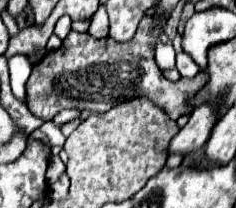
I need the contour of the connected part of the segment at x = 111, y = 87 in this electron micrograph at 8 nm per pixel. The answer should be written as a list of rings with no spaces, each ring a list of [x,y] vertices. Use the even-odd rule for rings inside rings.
[[[145,16],[139,22],[135,38],[129,42],[115,42],[113,38],[95,40],[89,34],[71,32],[63,42],[63,48],[47,52],[39,64],[33,66],[31,76],[25,84],[27,108],[41,120],[53,120],[57,112],[65,108],[79,108],[91,112],[107,112],[109,108],[125,102],[127,98],[137,98],[145,94],[151,102],[163,108],[171,120],[183,114],[191,114],[189,100],[207,84],[207,74],[199,72],[193,80],[169,82],[161,76],[155,62],[155,42],[163,32],[161,28],[151,28],[153,16]],[[85,104],[85,106],[83,106]]]

